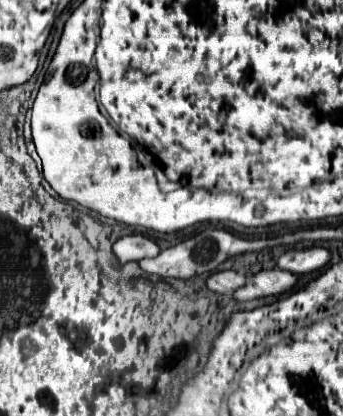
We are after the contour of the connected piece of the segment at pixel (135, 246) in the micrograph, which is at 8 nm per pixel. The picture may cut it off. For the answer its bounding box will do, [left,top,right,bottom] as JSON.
[113,235,159,263]

